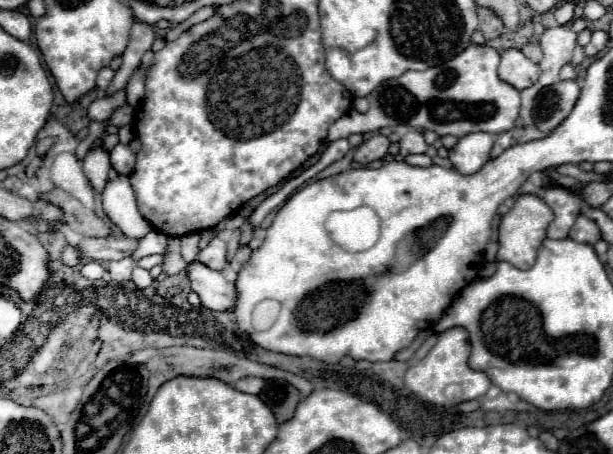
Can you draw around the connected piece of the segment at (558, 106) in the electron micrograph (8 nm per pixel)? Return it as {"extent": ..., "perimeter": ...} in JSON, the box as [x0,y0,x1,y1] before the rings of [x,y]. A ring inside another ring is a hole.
{"extent":[533,81,579,133],"perimeter":[[[559,81],[551,87],[545,87],[533,109],[533,121],[539,131],[551,133],[557,129],[573,111],[577,99],[579,99],[579,85],[577,81]]]}

